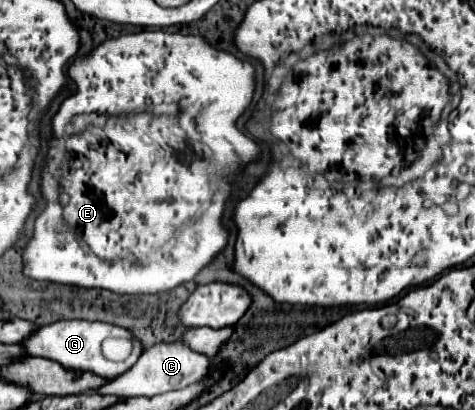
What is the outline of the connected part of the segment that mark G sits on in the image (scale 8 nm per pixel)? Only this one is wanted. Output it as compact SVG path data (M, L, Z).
M57 321L45 327L39 327L39 331L35 331L31 337L27 337L21 345L27 349L27 353L31 357L45 357L51 361L61 363L65 369L75 369L75 371L91 371L99 377L117 377L119 373L125 373L127 369L131 369L131 365L135 365L135 361L139 359L139 355L143 353L143 343L137 343L137 347L133 349L131 357L125 361L109 361L103 357L101 353L101 343L107 337L131 337L131 333L123 327L111 325L111 323L91 323L91 321Z

